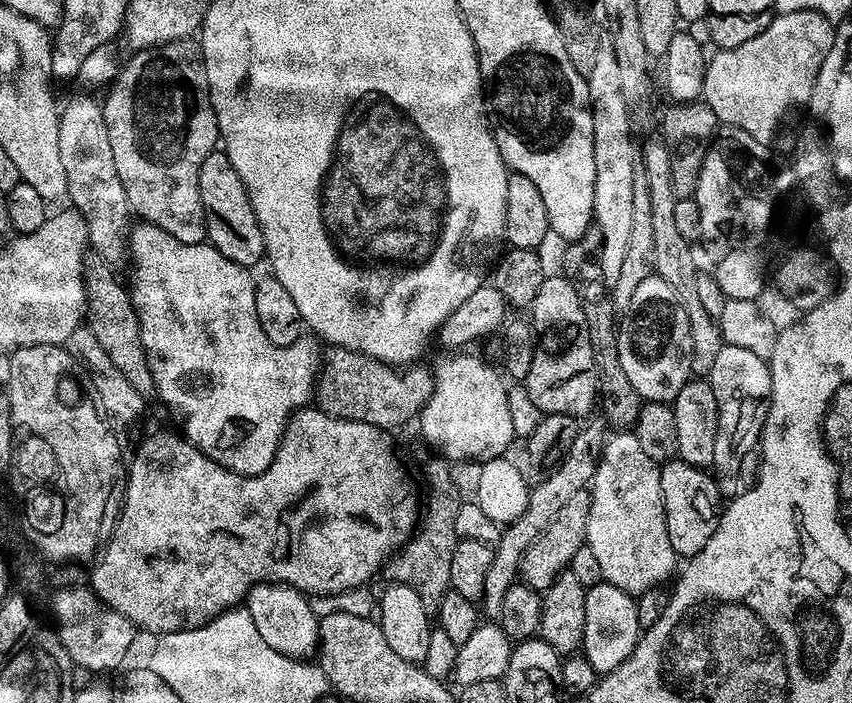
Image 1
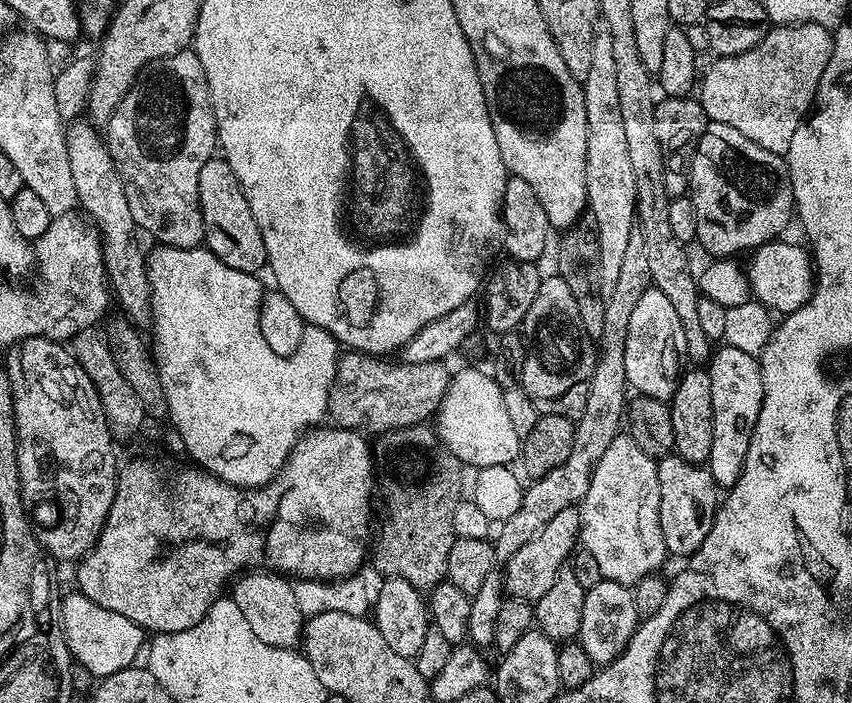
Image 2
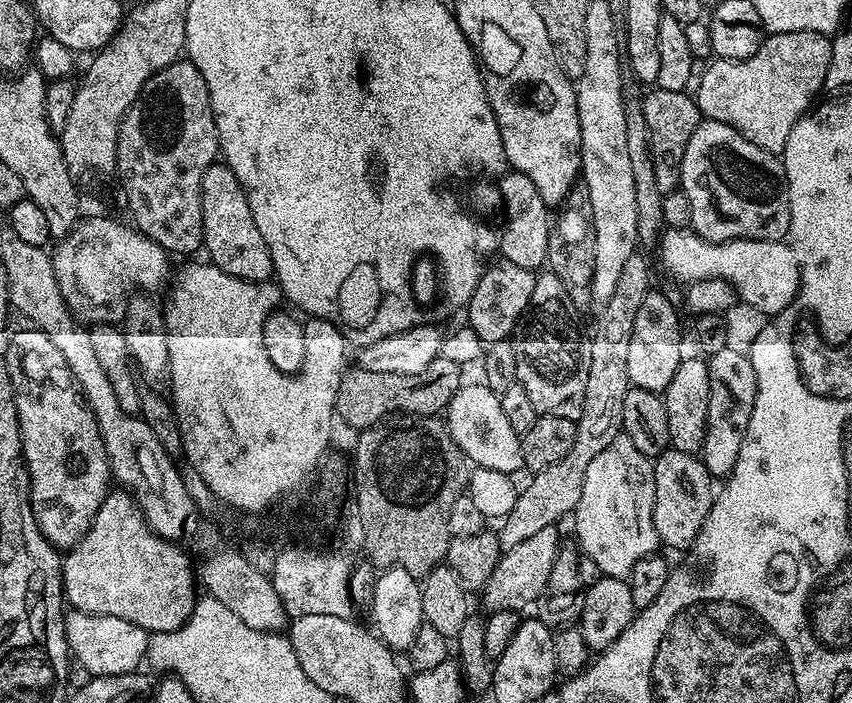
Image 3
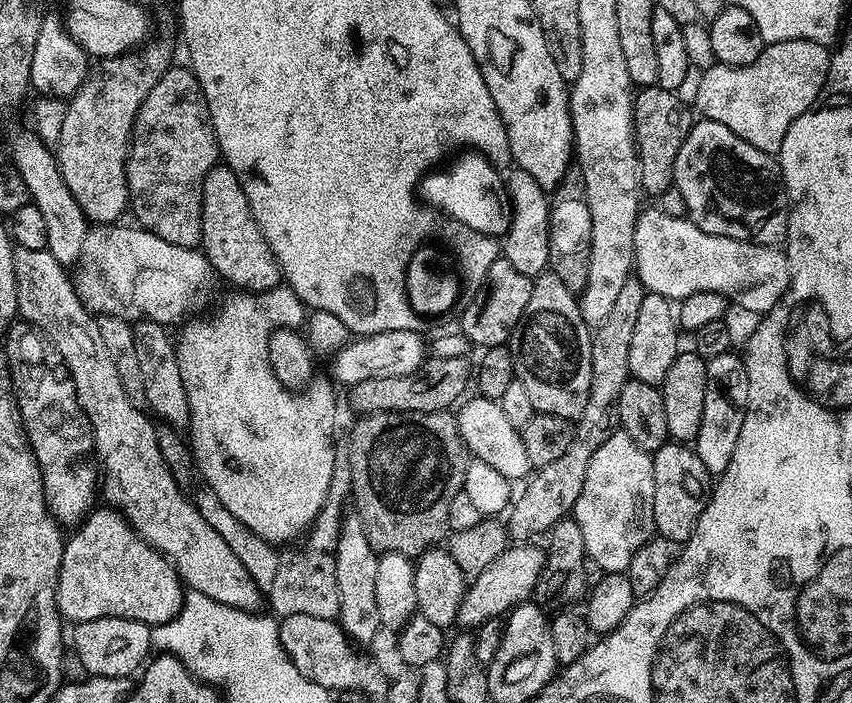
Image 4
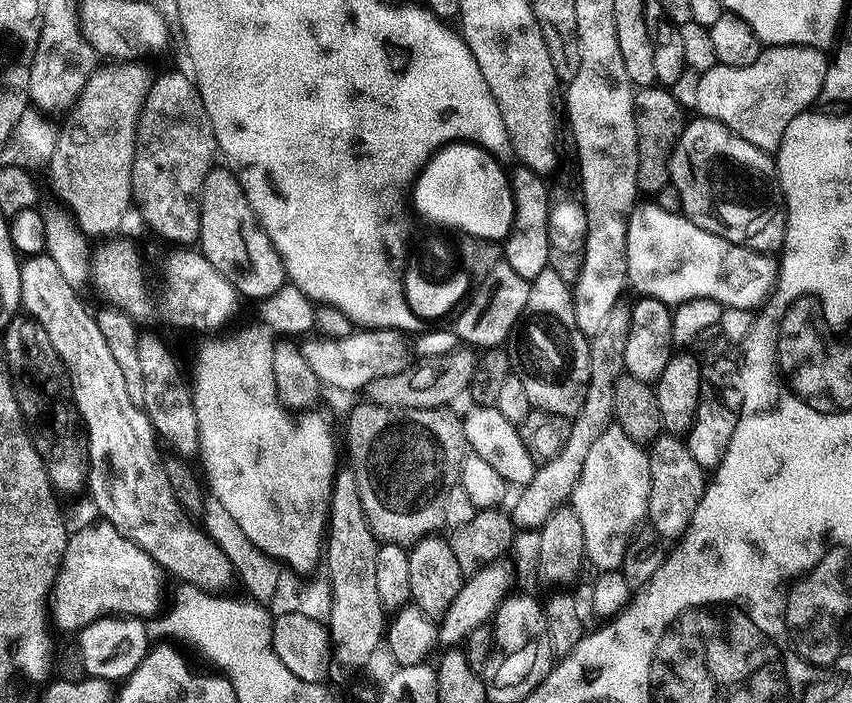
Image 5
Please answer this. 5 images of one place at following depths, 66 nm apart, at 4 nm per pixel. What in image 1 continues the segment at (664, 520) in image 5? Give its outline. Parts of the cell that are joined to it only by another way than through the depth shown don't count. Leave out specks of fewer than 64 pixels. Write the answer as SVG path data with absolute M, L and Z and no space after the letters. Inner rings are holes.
M679 458L660 464L660 481L664 495L666 534L670 534L670 546L674 546L677 557L694 557L698 550L702 550L702 546L706 546L706 542L710 542L720 521L720 488L705 469L690 466Z

